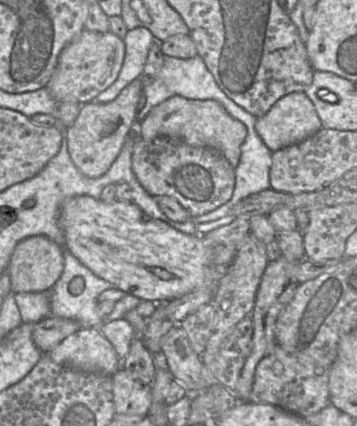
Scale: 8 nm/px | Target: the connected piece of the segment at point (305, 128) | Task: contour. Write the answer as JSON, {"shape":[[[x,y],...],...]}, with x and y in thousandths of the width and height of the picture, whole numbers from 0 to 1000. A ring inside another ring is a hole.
{"shape":[[[854,214],[784,230],[714,286],[720,315],[762,357],[843,333],[896,303],[899,282]]]}

